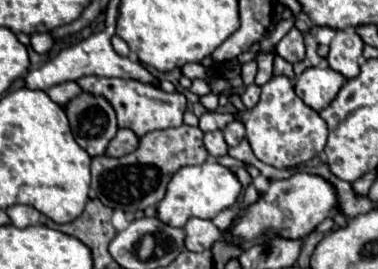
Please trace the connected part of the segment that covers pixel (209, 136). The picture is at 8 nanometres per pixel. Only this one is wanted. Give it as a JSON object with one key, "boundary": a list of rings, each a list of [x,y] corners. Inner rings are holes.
{"boundary":[[[212,131],[212,133],[206,133],[204,135],[204,145],[208,149],[208,153],[212,157],[222,157],[228,153],[228,145],[224,141],[224,135],[222,131]]]}

